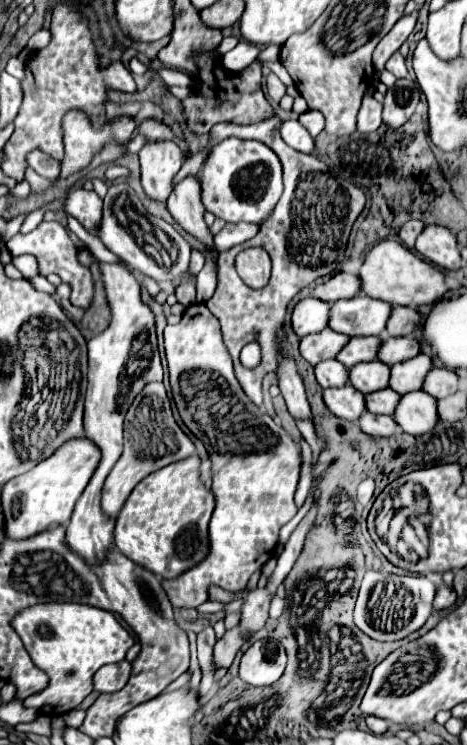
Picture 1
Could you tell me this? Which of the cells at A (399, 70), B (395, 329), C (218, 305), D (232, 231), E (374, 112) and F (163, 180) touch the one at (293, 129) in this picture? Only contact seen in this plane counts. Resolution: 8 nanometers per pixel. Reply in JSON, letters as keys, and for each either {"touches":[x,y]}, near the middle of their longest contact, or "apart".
{"A":"apart","B":"apart","C":{"touches":[288,144]},"D":"apart","E":"apart","F":"apart"}

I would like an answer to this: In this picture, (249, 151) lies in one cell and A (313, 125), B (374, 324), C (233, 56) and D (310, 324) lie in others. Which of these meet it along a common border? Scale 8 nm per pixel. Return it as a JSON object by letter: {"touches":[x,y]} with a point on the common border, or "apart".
{"A":"apart","B":"apart","C":"apart","D":"apart"}

